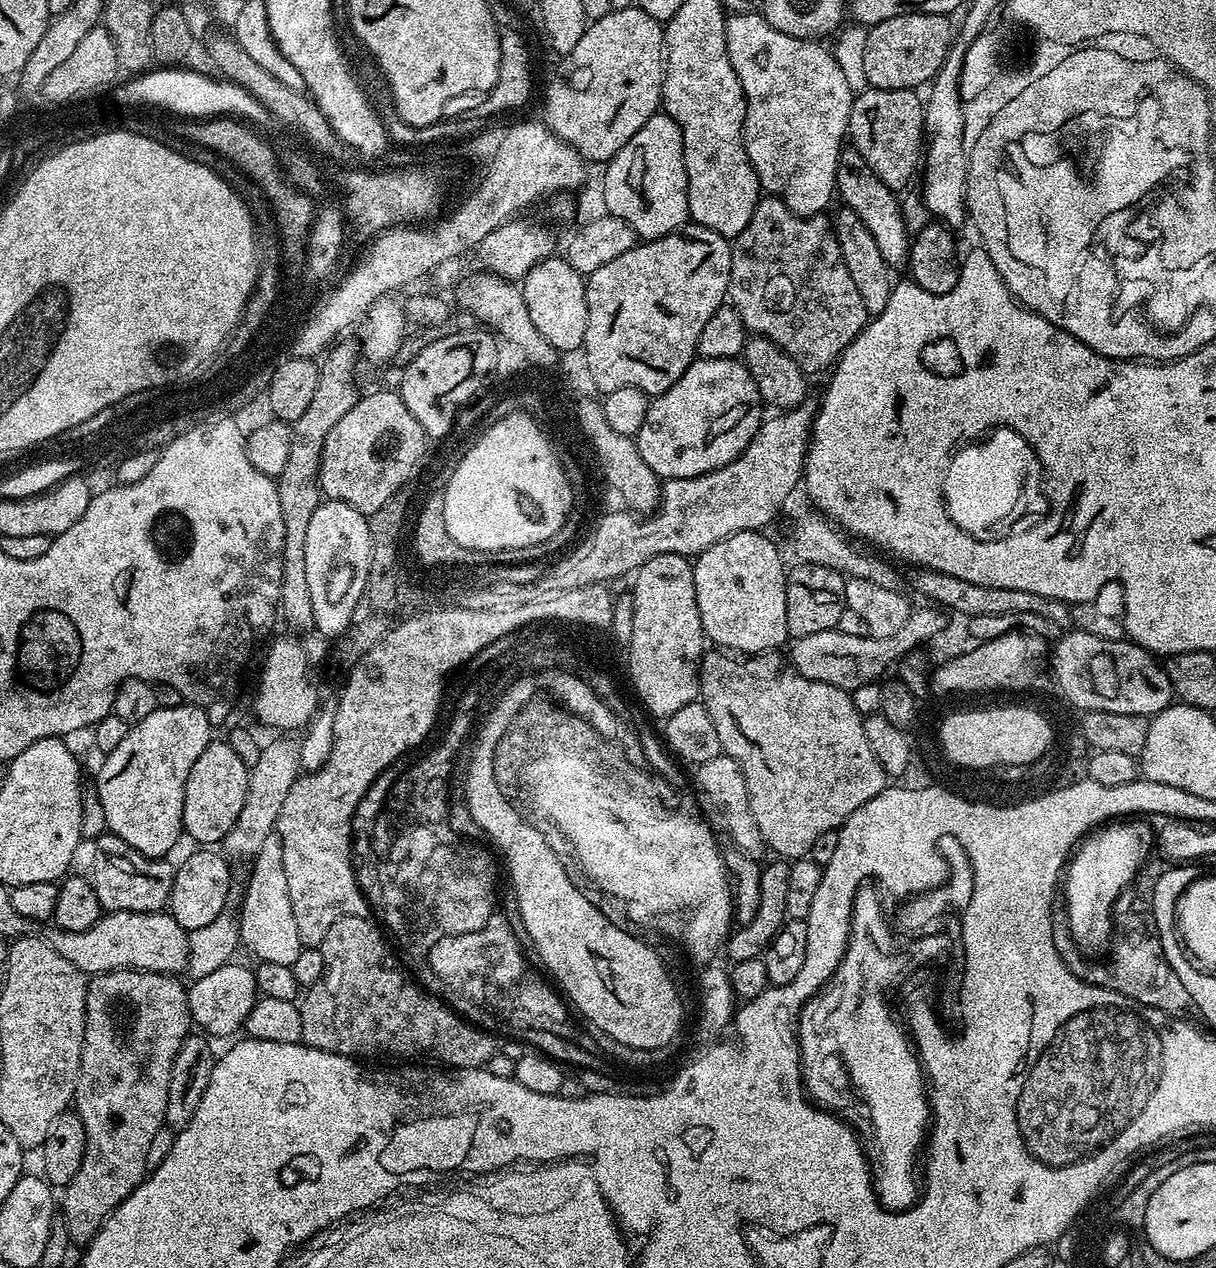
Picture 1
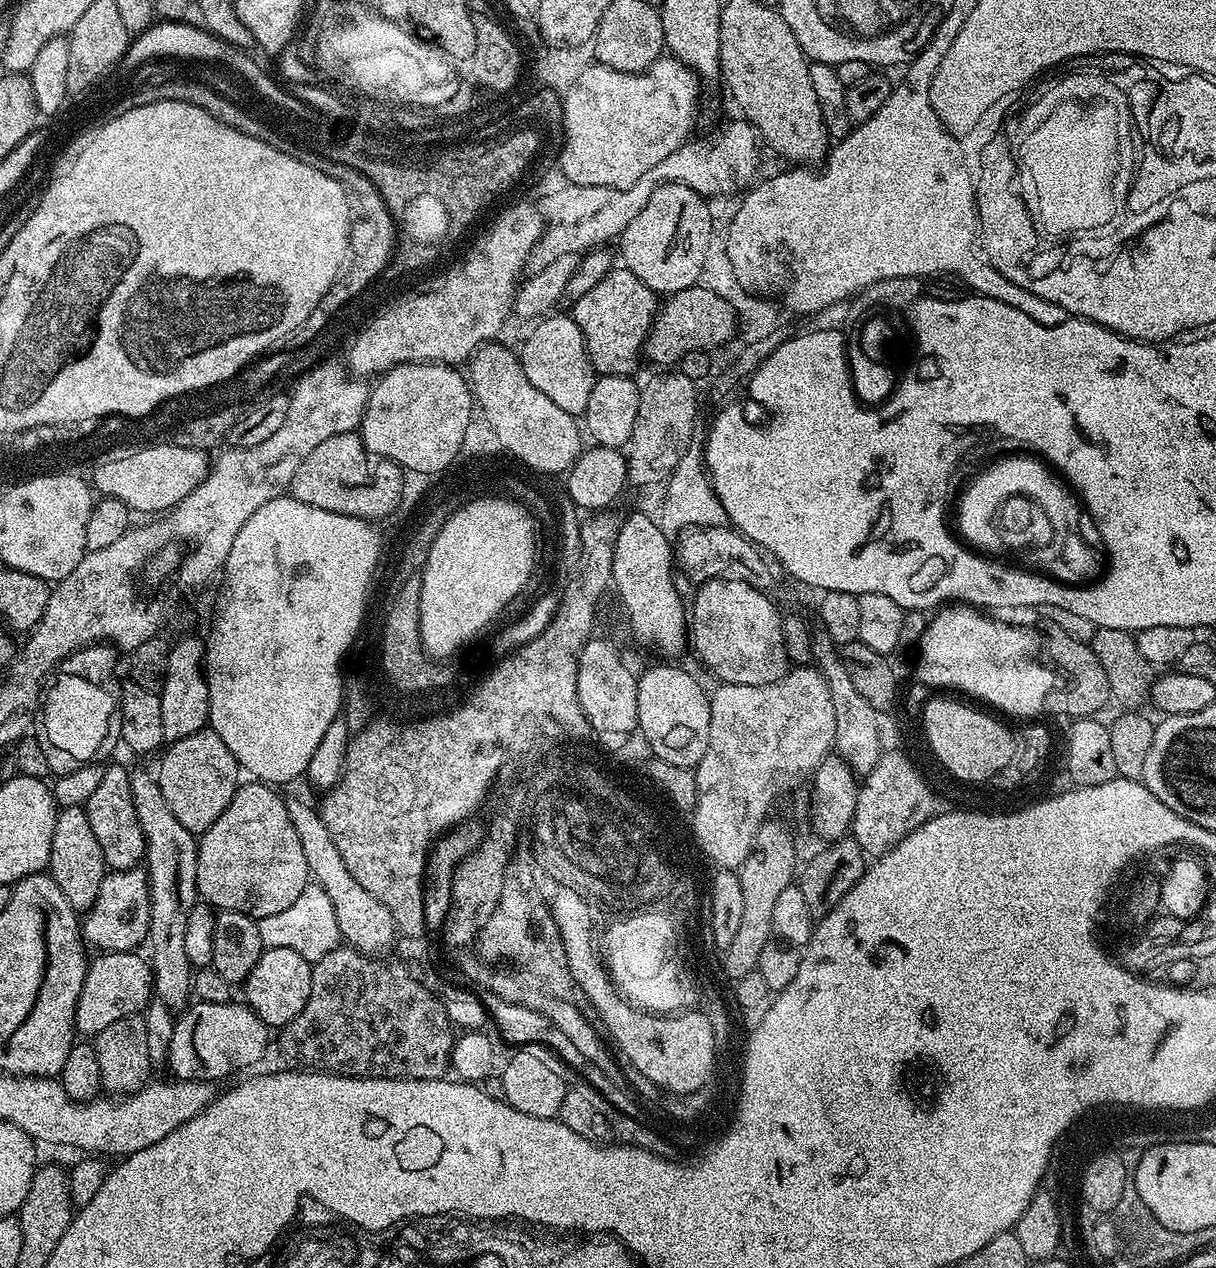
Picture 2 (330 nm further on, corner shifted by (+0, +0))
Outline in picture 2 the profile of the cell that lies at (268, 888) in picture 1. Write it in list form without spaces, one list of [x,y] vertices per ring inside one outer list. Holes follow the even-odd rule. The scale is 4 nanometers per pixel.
[[[309,882],[302,894],[298,895],[286,910],[262,917],[258,920],[260,937],[265,948],[285,948],[294,950],[294,954],[302,954],[309,962],[321,960],[330,950],[334,950],[342,940],[339,923],[335,918],[334,906],[330,896],[316,882]]]

